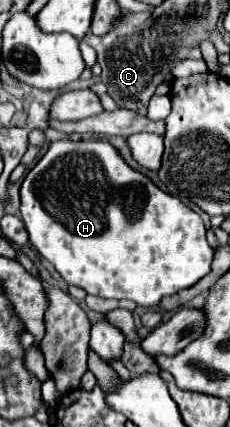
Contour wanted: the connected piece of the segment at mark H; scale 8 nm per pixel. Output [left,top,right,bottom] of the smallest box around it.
[20,139,214,307]

